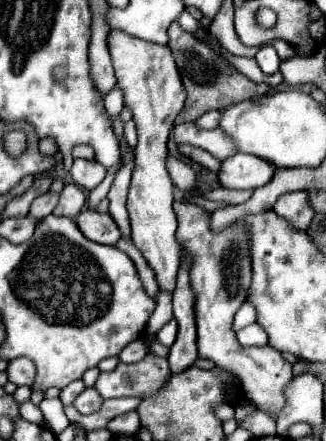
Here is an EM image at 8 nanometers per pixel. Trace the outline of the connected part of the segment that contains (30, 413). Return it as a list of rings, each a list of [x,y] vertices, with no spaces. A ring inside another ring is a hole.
[[[30,400],[20,405],[20,415],[31,423],[42,424],[44,421],[41,410]]]

